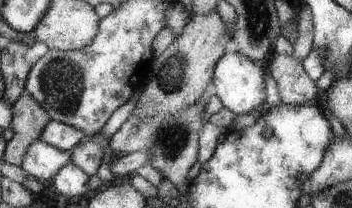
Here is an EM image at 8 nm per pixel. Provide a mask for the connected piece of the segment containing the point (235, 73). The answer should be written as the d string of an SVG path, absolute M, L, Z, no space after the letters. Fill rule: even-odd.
M225 53L216 65L214 89L226 109L234 115L265 109L266 71L260 63L235 53Z

